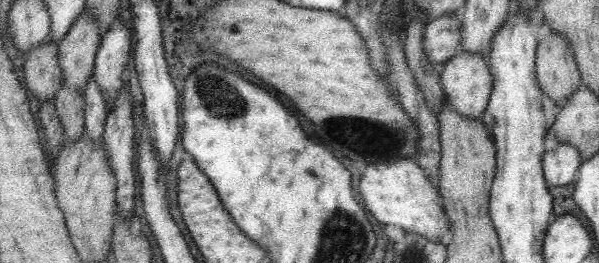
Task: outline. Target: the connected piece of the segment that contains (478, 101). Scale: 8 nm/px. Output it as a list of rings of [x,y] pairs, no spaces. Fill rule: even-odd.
[[[459,53],[447,59],[442,67],[438,76],[445,103],[449,103],[459,115],[480,118],[491,90],[491,75],[486,58],[477,54]]]

